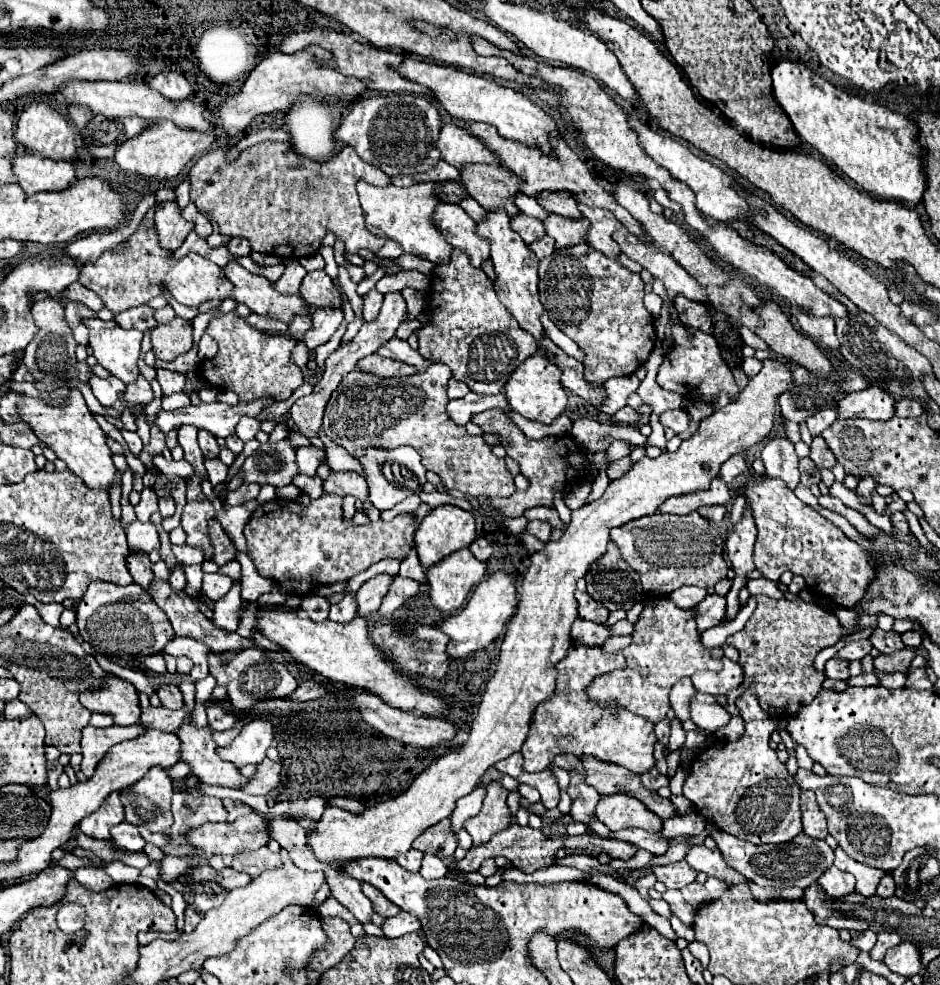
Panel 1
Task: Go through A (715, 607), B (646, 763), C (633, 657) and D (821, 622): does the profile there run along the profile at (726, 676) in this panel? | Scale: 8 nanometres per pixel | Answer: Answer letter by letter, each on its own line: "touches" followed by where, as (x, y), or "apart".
A: apart
B: apart
C: touches (709, 669)
D: touches (741, 681)

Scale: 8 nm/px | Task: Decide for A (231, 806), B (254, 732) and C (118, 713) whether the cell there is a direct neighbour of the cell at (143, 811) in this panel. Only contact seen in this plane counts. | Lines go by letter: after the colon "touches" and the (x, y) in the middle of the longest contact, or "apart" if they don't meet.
A: apart
B: apart
C: apart

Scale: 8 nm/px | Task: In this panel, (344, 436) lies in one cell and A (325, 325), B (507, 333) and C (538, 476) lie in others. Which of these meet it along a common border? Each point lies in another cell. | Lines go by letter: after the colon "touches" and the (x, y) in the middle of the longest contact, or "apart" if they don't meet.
A: apart
B: touches (444, 364)
C: touches (503, 497)

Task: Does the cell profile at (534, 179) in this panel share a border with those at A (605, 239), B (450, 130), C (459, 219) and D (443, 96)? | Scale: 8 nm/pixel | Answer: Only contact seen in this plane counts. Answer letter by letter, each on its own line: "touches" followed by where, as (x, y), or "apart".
A: touches (604, 209)
B: touches (482, 141)
C: apart
D: touches (519, 140)

